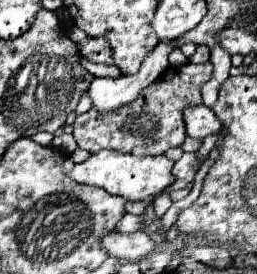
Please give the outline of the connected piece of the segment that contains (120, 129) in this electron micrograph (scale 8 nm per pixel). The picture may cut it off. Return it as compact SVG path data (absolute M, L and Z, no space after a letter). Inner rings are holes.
M206 61L202 65L186 63L180 67L170 67L162 73L162 77L158 77L158 81L154 81L154 85L148 85L130 105L122 105L122 109L114 109L114 113L98 113L98 109L92 107L88 113L78 115L74 121L74 137L78 141L78 147L86 149L88 153L98 153L98 151L110 149L110 151L130 153L130 155L138 155L138 157L148 157L148 155L154 157L154 155L166 153L170 147L180 147L186 139L182 109L188 105L202 103L200 87L210 79L210 75L212 75L210 61Z

